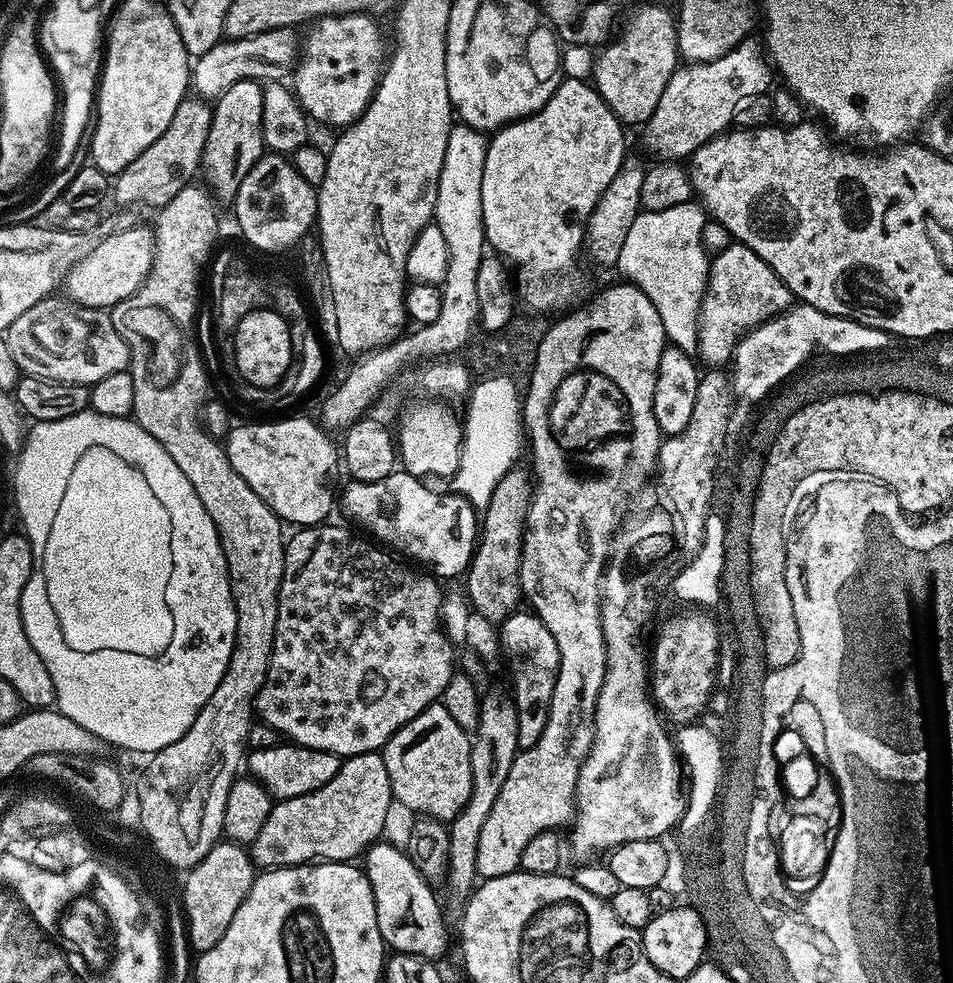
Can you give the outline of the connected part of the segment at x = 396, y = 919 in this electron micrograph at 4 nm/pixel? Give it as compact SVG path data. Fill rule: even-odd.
M377 842L368 849L366 875L376 903L378 930L385 945L393 953L405 956L422 956L435 961L448 948L448 930L440 914L440 904L432 893L433 885L420 876L403 847Z

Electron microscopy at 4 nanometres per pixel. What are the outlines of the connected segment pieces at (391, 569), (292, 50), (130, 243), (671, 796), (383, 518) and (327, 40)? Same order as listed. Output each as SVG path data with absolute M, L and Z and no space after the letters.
M325 522L315 526L304 526L299 530L293 531L296 532L293 536L291 533L291 535L287 537L284 546L284 573L282 574L280 593L278 594L278 622L276 623L276 629L274 630L274 642L272 643L272 653L270 654L270 666L268 667L267 674L264 676L264 685L262 686L262 690L256 696L256 707L254 712L259 719L261 716L261 718L264 719L274 731L281 732L281 734L284 735L281 737L287 738L291 743L299 744L301 748L313 748L313 750L332 752L335 756L341 758L351 758L358 754L366 754L367 752L374 752L383 749L384 745L388 743L388 739L390 739L397 730L403 726L403 724L410 722L415 716L422 714L422 710L426 710L431 704L435 704L441 699L443 692L447 688L447 684L451 681L451 678L454 675L454 669L452 669L452 650L454 650L454 648L445 633L445 629L442 627L440 614L442 591L440 592L439 586L435 584L437 581L433 579L431 575L425 574L423 571L420 571L420 573L415 572L412 568L407 568L407 566L412 566L405 563L403 559L397 558L391 551L377 546L371 539L365 538L363 535L360 535L361 537L355 536L355 534L351 532L351 530L353 531L351 527L348 527L349 529L339 528L338 525L332 523L333 522Z
M277 30L263 32L261 36L253 36L247 40L234 40L214 45L206 54L195 57L191 65L190 80L195 91L204 98L221 96L236 82L236 68L240 68L240 72L276 72L276 68L281 66L291 69L298 56L298 42L296 46L296 40L292 35L291 31Z
M137 226L121 233L107 233L81 260L72 265L66 277L67 299L86 308L111 309L112 305L134 295L152 268L154 232Z
M619 618L615 623L616 626L609 630L609 628L603 633L604 635L604 675L602 682L600 683L600 689L596 697L596 701L593 705L594 714L592 713L592 745L585 756L584 761L581 763L580 770L578 772L578 779L576 779L576 789L574 795L574 817L572 825L574 824L574 830L572 832L572 838L570 840L572 844L573 852L578 856L590 856L594 852L600 852L602 850L609 851L616 848L618 845L625 844L630 841L644 841L661 839L667 831L672 829L679 820L681 814L685 808L685 793L680 790L680 772L678 770L678 762L674 756L674 750L676 754L676 748L674 748L656 714L655 705L652 703L650 692L648 689L648 662L646 654L642 652L640 646L640 638L638 631L640 626L634 622L631 622L628 618Z
M403 470L378 478L378 482L352 480L345 486L344 497L341 500L339 497L338 504L344 507L353 525L361 524L369 537L395 550L401 557L409 561L421 560L425 564L423 567L433 568L428 570L437 577L463 577L469 571L478 541L477 509L459 495L446 492L443 496L424 484L427 483L421 477Z
M349 14L325 16L311 25L312 33L309 34L305 46L303 43L302 59L299 61L301 64L296 74L296 86L294 85L294 93L311 119L316 118L338 126L337 128L344 128L352 124L368 107L386 64L384 40L380 37L379 26L372 20L375 19L368 14Z

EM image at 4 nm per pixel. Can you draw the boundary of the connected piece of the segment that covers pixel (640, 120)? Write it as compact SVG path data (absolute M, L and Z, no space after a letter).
M644 8L625 26L624 33L618 36L603 49L605 52L596 60L594 87L621 124L644 126L662 99L666 82L670 82L678 67L673 13L668 13L664 8Z

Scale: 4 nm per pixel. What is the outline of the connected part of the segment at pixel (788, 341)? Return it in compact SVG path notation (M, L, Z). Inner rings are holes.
M797 303L787 312L775 316L767 322L761 323L750 332L744 334L738 341L732 357L734 372L731 375L733 393L746 400L763 401L771 395L784 381L795 375L813 357L813 350L824 348L829 355L838 358L852 355L863 355L865 352L876 352L878 349L887 348L890 344L888 333L876 327L868 327L864 323L854 322L853 319L842 318L838 315L826 314L809 304Z

